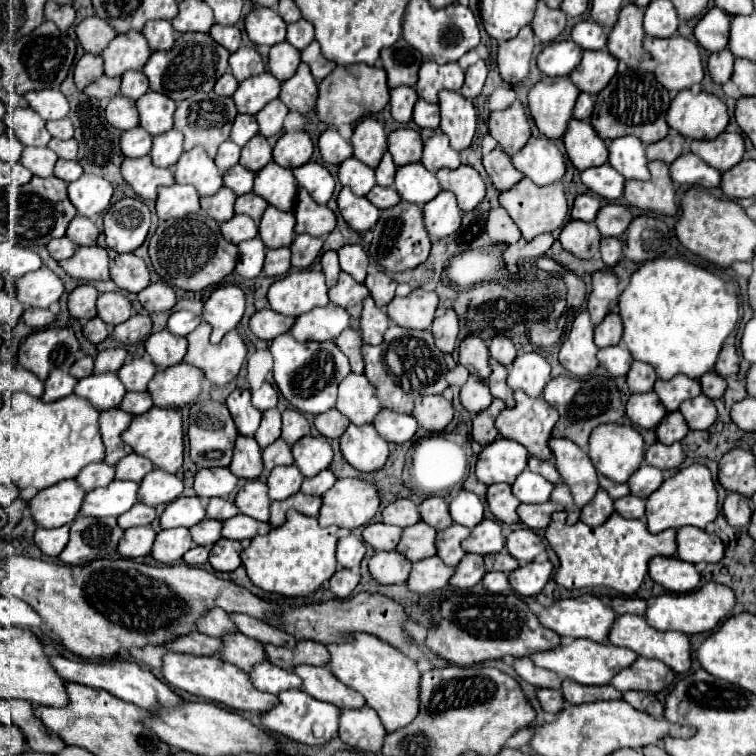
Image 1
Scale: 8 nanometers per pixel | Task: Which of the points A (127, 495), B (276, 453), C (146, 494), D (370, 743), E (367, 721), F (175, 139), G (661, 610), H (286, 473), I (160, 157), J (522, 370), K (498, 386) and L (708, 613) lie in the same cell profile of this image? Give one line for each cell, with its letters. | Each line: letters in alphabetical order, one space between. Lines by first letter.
A
B
C
D E
F I
G L
H
J
K

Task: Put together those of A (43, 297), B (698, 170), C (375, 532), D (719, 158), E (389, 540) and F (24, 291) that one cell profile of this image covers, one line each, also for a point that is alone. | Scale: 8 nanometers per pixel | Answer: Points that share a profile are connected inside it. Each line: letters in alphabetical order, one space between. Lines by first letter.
A F
B
C E
D

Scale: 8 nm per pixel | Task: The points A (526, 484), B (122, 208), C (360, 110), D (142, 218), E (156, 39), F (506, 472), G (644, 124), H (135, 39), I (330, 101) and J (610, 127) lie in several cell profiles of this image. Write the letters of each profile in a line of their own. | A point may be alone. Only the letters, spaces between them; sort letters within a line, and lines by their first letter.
A
B D
C I
E
F
G J
H

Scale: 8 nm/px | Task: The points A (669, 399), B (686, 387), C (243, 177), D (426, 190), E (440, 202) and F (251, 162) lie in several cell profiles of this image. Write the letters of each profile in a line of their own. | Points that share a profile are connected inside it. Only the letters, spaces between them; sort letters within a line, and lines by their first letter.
A B
C
D
E
F

